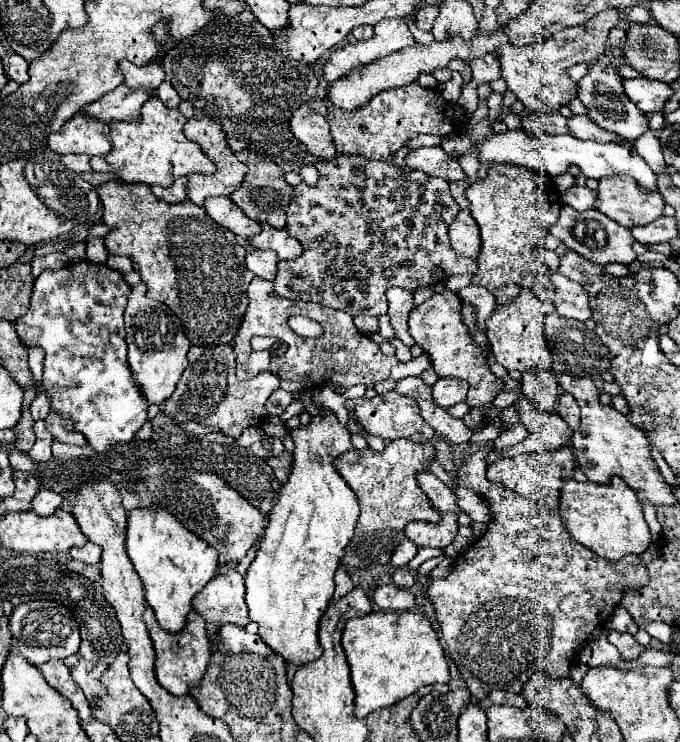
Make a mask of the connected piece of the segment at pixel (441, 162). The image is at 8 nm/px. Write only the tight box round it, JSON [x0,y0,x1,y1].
[404,146,466,182]

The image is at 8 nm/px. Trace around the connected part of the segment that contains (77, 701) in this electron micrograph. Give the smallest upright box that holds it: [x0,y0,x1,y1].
[38,660,94,722]

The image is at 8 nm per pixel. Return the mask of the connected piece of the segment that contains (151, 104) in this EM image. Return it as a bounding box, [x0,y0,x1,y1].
[90,96,216,186]

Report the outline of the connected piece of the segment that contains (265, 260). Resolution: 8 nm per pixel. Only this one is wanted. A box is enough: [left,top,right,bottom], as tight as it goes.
[246,250,278,280]

